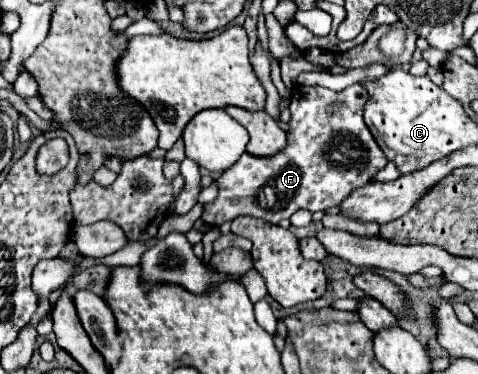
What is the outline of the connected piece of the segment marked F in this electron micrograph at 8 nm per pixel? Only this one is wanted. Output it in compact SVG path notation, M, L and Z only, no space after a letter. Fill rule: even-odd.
M355 83L339 93L325 89L325 87L305 87L297 85L291 91L291 119L289 119L289 131L287 131L287 145L277 157L253 157L249 153L243 153L239 161L223 171L221 177L217 177L219 183L219 195L213 203L203 207L203 221L211 227L219 227L239 215L251 215L257 219L263 219L267 223L279 223L281 219L289 219L297 209L309 209L309 211L325 211L333 205L339 205L353 189L359 189L361 185L367 185L385 165L387 157L381 153L381 147L373 141L371 131L363 123L363 105L367 101L365 89ZM333 101L343 101L345 105L335 113L325 113L325 105Z

